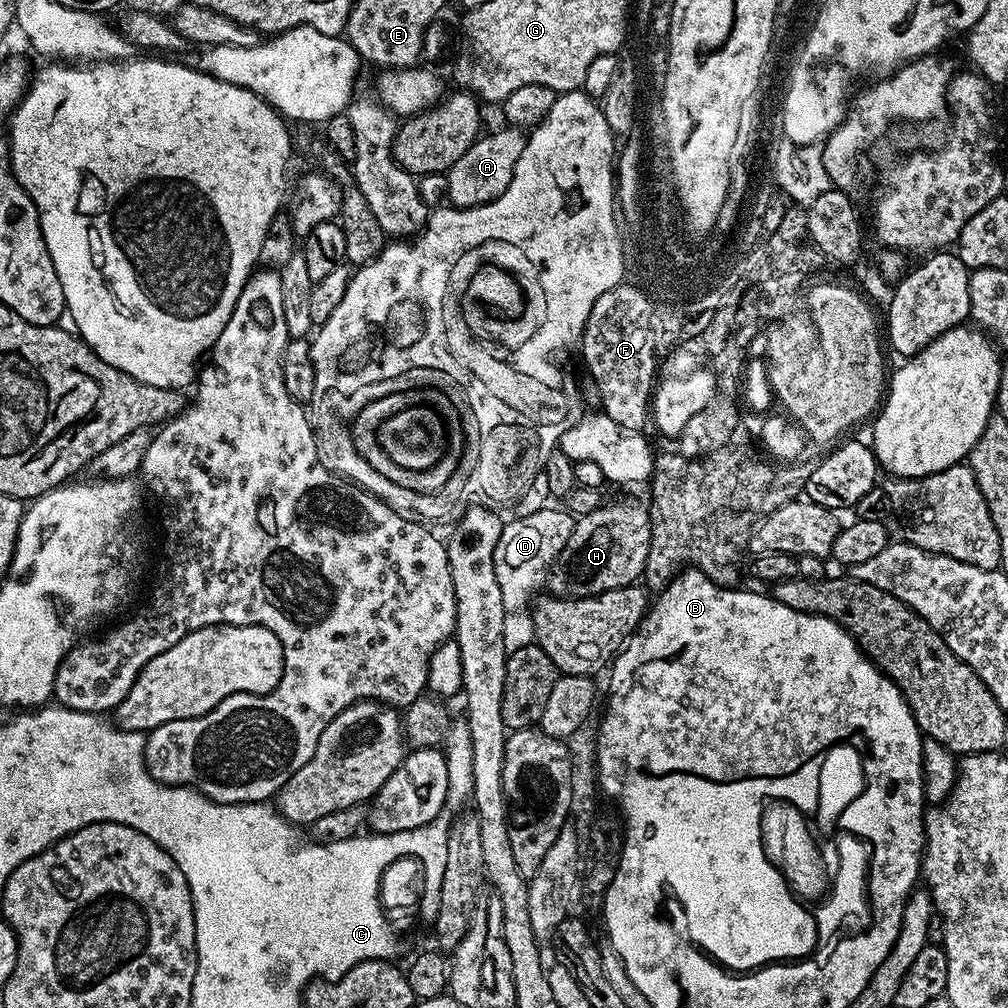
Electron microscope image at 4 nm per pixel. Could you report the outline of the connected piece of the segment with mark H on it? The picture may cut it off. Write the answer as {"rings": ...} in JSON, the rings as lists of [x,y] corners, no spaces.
{"rings":[[[616,500],[613,504],[601,503],[600,507],[590,514],[579,517],[573,523],[568,544],[560,552],[560,557],[556,559],[548,573],[547,591],[553,596],[581,600],[587,596],[597,596],[606,590],[625,588],[628,584],[637,583],[644,575],[650,538],[647,507],[635,508],[624,500]]]}

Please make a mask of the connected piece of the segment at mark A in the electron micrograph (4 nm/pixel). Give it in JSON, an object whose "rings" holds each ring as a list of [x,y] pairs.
{"rings":[[[500,126],[497,132],[477,138],[470,150],[466,150],[466,154],[462,154],[462,158],[458,158],[458,162],[454,162],[454,166],[447,170],[447,203],[453,208],[473,208],[500,197],[506,186],[510,186],[514,166],[518,166],[518,158],[522,158],[522,150],[526,150],[527,141],[525,129],[511,126]]]}

